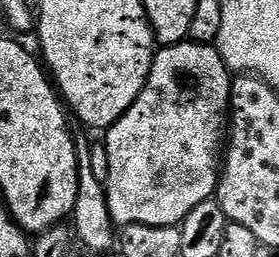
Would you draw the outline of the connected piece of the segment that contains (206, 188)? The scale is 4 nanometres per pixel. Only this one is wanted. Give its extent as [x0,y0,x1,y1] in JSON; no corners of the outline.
[104,42,232,226]

